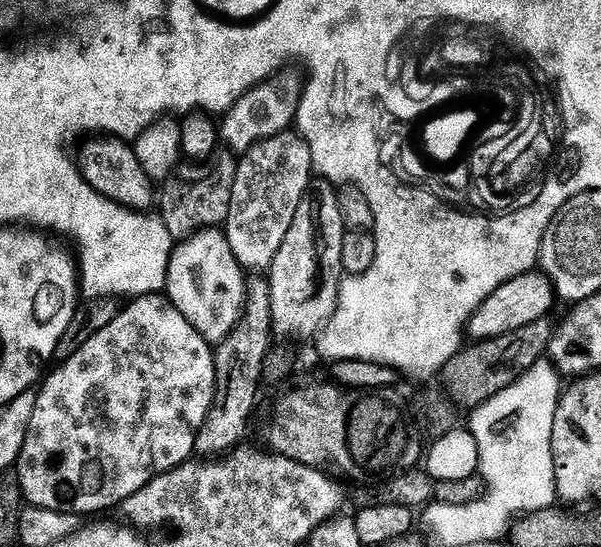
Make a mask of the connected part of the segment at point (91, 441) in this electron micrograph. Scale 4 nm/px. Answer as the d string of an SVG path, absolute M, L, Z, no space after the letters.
M162 293L145 294L128 302L111 324L81 345L67 362L56 365L54 367L56 370L52 369L38 387L33 420L30 421L28 436L25 438L17 463L17 477L19 487L23 489L24 499L39 510L68 516L99 514L102 510L111 510L114 506L121 505L126 498L127 501L134 499L135 493L148 486L154 478L177 469L196 453L195 441L198 430L205 424L206 416L214 404L215 355L212 343L206 342L197 332L197 328L193 328L193 324L189 324L189 320L185 320L185 316L181 316L181 312L175 310L171 299Z

